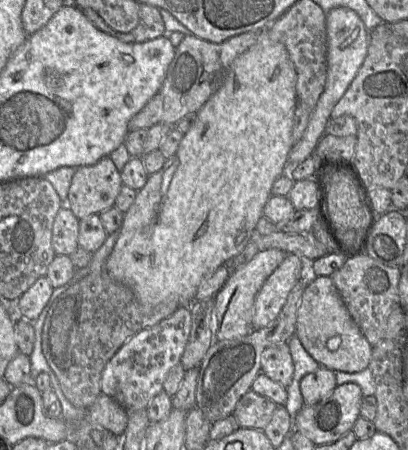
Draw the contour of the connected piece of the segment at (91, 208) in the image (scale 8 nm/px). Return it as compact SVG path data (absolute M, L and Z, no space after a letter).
M109 156L95 165L79 167L72 177L65 206L79 220L113 207L123 186L120 173Z

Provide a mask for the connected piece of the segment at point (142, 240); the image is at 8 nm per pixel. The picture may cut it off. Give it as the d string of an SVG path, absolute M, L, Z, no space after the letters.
M268 28L262 29L256 43L235 58L224 83L195 113L195 121L184 134L176 153L166 159L158 172L149 175L144 187L137 191L133 204L124 213L118 238L106 262L106 269L113 279L133 291L140 304L155 306L164 301L176 300L180 306L190 305L196 300L195 296L203 279L227 261L233 261L250 242L259 219L264 216L264 206L272 196L271 189L274 181L282 174L288 173L288 155L294 145L292 130L297 106L296 82L297 72L287 48L270 37Z

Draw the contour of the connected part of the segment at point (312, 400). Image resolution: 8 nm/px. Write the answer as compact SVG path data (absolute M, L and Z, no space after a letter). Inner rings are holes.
M325 367L307 374L301 381L300 390L304 405L315 405L326 399L337 387L336 373Z

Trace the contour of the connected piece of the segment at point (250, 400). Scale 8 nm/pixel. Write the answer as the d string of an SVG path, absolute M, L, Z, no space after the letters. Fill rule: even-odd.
M250 389L237 403L232 415L239 428L264 430L277 406L271 399Z

